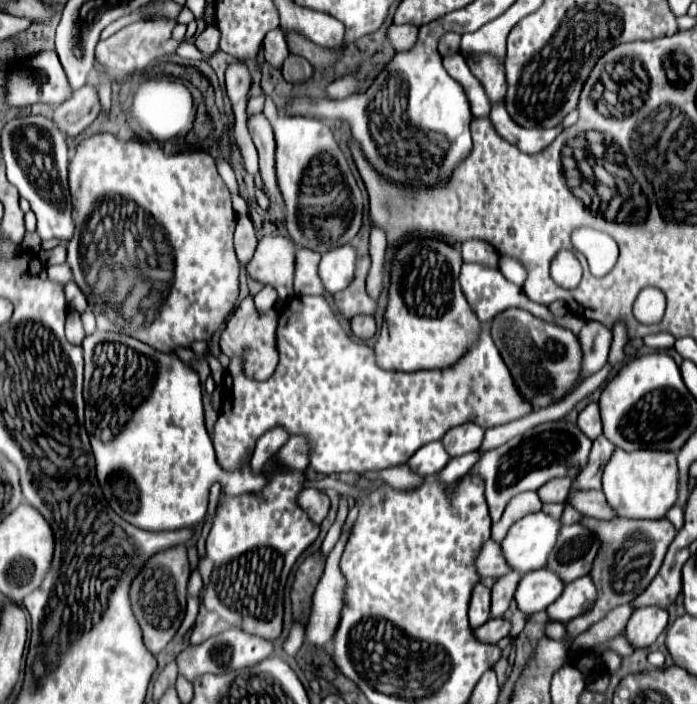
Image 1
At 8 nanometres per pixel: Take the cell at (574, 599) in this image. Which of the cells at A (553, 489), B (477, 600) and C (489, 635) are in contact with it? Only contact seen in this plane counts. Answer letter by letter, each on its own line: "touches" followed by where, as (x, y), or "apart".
A: apart
B: apart
C: apart

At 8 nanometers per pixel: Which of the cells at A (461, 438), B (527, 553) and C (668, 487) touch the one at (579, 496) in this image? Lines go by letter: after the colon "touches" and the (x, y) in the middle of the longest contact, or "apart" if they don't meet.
A: apart
B: apart
C: touches (608, 503)

